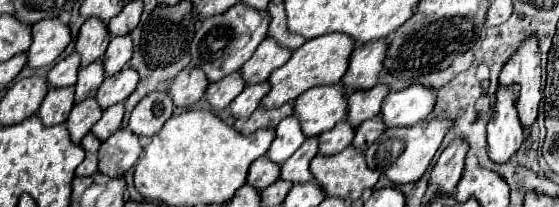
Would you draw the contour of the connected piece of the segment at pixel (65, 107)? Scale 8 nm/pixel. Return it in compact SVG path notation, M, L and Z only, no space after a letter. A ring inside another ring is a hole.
M73 87L49 89L37 115L47 127L53 127L53 125L63 123L67 115L71 113L71 109L73 109Z

